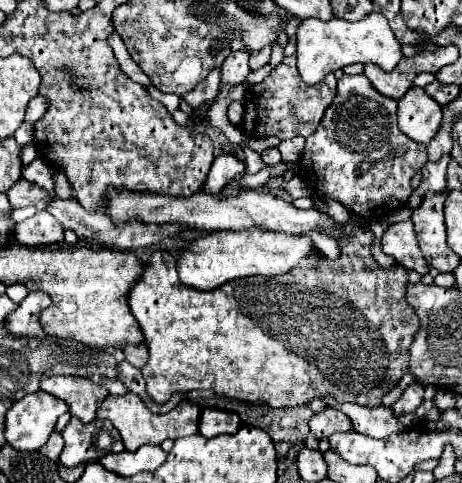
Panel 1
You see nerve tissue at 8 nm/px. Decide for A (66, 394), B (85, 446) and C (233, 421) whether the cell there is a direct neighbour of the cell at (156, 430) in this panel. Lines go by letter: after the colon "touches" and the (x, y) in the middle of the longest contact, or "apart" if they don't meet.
A: touches (100, 405)
B: touches (115, 429)
C: touches (198, 420)

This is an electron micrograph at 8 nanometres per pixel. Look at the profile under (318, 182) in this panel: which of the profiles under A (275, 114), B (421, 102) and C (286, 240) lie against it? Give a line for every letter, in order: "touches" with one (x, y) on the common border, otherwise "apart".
A: touches (325, 110)
B: touches (402, 131)
C: apart

